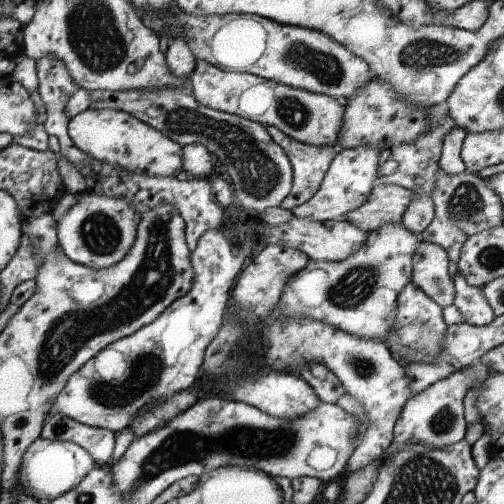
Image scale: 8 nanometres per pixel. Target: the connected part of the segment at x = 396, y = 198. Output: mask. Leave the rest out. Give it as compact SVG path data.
M375 184L364 206L347 214L346 219L363 232L376 231L383 224L397 224L404 216L413 192L392 184Z

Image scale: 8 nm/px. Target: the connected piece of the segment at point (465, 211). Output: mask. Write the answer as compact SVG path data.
M441 168L435 172L435 188L431 192L434 213L431 222L420 232L420 239L441 245L448 253L448 260L457 264L464 240L472 234L487 230L503 223L503 205L484 179L477 173L466 171L461 174L445 174Z

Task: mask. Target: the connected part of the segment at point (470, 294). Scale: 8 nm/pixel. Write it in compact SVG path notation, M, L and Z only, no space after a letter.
M458 271L453 275L452 282L456 286L454 306L459 310L463 323L481 327L495 318L482 289L469 286Z

